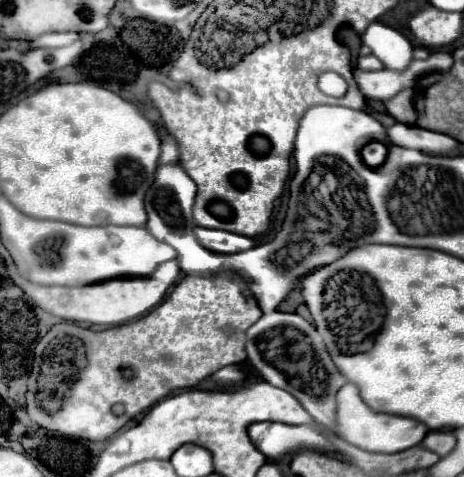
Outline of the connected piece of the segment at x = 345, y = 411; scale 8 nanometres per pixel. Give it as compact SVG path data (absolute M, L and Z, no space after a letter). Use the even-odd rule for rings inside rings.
M347 384L343 386L343 390L339 390L337 394L337 418L339 418L339 430L335 430L335 434L339 438L343 438L345 442L367 450L367 452L379 452L379 454L395 454L401 450L407 450L411 446L417 446L425 434L429 432L429 428L425 424L421 424L419 420L413 418L405 418L405 416L391 416L391 414L377 414L373 412L359 396L359 390L355 384Z

